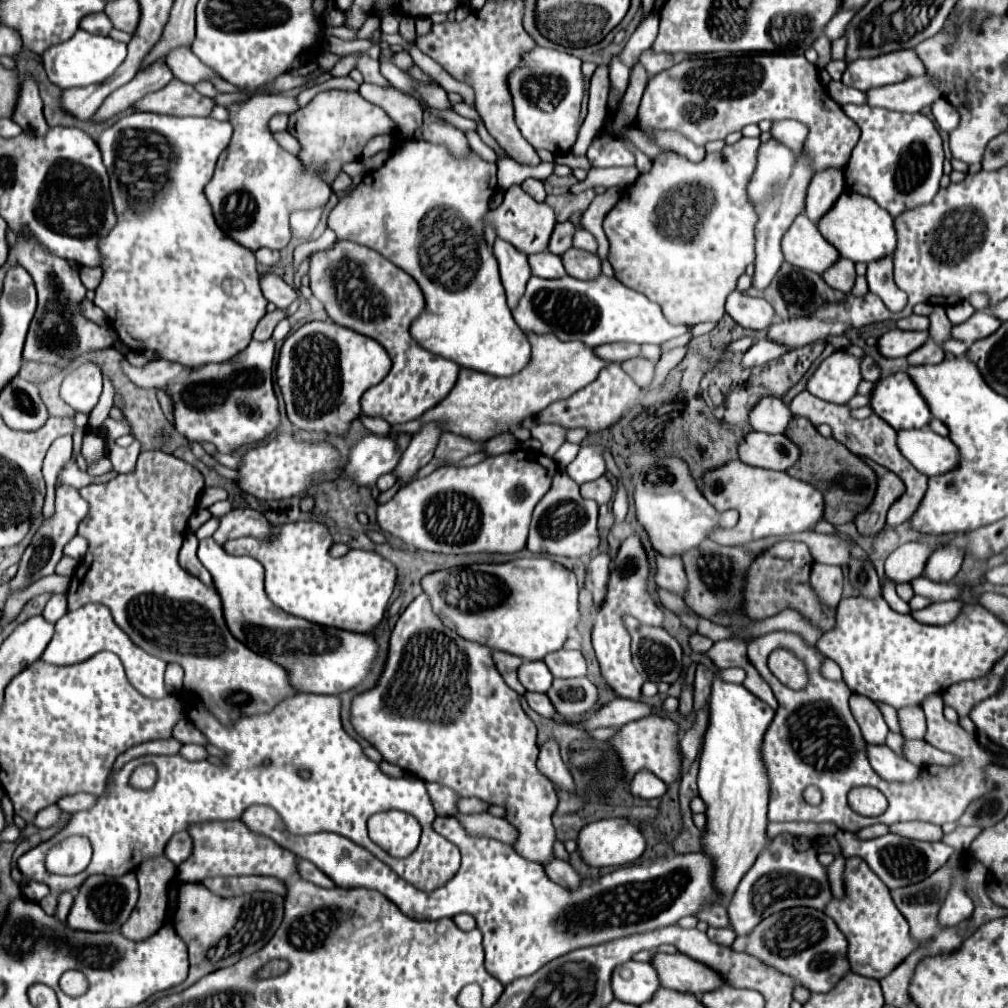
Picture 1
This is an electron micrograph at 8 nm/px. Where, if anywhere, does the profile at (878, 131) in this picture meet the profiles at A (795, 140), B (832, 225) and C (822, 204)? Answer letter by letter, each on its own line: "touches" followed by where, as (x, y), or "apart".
A: apart
B: touches (872, 200)
C: touches (844, 180)

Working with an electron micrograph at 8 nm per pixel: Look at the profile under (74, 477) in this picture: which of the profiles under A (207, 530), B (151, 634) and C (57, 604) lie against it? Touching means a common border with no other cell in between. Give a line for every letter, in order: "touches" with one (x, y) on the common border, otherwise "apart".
A: apart
B: touches (99, 482)
C: apart

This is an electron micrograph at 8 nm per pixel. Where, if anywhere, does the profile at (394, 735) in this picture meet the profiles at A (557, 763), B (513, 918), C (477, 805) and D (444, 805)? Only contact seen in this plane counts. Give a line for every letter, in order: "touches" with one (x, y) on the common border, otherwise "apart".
A: touches (539, 770)
B: touches (526, 857)
C: touches (478, 798)
D: touches (445, 785)

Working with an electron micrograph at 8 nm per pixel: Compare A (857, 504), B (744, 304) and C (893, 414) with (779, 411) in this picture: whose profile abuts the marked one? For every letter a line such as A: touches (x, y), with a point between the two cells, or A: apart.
A: touches (788, 424)
B: apart
C: apart

